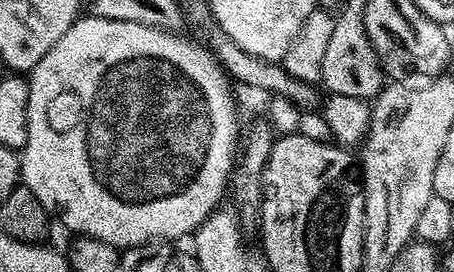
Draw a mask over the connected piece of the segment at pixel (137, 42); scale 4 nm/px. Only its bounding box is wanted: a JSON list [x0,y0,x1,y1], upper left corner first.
[20,16,240,248]

